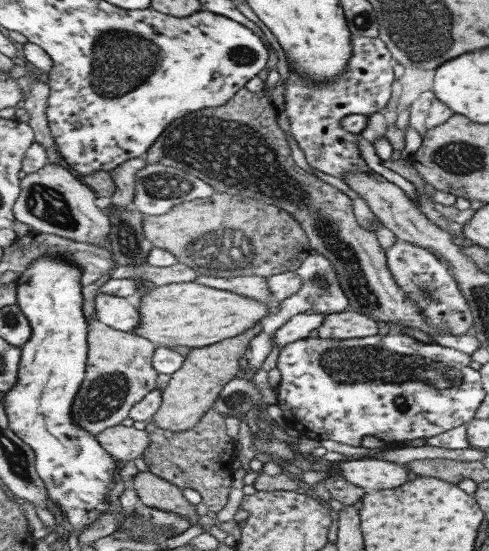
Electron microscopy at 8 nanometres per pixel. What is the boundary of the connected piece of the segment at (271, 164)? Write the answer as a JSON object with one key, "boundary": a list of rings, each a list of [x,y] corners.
{"boundary":[[[245,87],[226,105],[187,113],[169,125],[157,139],[156,144],[145,154],[147,164],[161,163],[179,169],[189,169],[215,187],[216,192],[243,194],[248,198],[254,200],[261,198],[266,204],[279,206],[281,210],[293,214],[293,217],[302,224],[312,243],[312,250],[325,255],[333,262],[343,291],[349,297],[352,310],[369,314],[373,320],[418,328],[427,335],[449,335],[450,330],[447,327],[429,327],[429,321],[421,313],[421,306],[401,289],[396,276],[388,267],[388,250],[381,246],[377,234],[359,226],[353,210],[353,200],[339,188],[325,183],[317,176],[305,172],[301,166],[297,166],[287,136],[277,122],[277,114],[278,109],[273,106],[269,95],[264,91],[255,92]]]}

